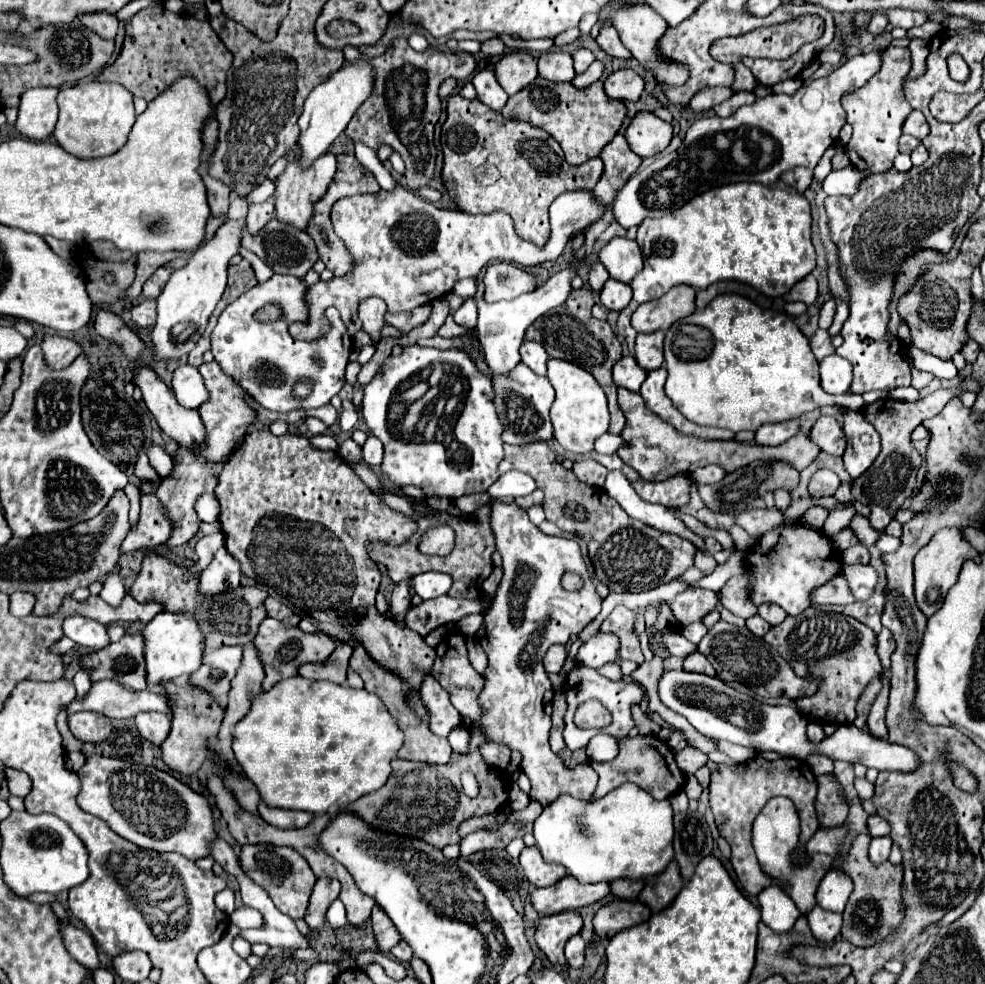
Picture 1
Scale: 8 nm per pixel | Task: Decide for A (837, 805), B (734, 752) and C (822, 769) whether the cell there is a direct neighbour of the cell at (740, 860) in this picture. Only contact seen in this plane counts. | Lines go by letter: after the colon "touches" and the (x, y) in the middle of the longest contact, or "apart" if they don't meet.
A: touches (815, 803)
B: touches (747, 759)
C: touches (810, 768)

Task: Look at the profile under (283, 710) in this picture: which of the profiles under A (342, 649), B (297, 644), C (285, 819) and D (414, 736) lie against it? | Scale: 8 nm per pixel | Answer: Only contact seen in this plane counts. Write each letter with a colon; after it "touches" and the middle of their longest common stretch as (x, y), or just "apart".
A: touches (321, 679)
B: touches (278, 682)
C: touches (286, 808)
D: touches (390, 715)

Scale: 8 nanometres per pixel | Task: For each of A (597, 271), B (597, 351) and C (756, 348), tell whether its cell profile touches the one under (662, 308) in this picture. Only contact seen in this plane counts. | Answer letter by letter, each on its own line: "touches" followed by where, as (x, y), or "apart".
A: apart
B: apart
C: touches (681, 319)

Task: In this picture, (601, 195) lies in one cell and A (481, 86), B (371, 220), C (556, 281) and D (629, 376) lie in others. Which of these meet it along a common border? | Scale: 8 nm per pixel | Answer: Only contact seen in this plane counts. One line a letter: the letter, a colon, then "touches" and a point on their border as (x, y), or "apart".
A: apart
B: touches (596, 200)
C: apart
D: apart

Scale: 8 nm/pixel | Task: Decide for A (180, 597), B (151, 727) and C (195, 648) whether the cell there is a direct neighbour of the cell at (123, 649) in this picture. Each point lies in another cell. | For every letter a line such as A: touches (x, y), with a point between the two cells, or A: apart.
A: apart
B: apart
C: touches (144, 658)

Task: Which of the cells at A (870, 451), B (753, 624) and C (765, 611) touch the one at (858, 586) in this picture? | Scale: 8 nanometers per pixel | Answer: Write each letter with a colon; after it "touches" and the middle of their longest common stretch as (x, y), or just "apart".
A: apart
B: apart
C: apart

